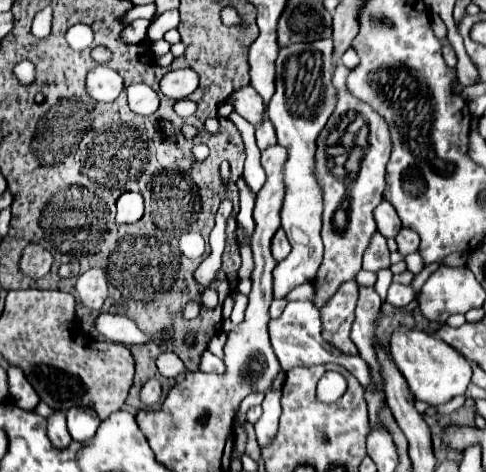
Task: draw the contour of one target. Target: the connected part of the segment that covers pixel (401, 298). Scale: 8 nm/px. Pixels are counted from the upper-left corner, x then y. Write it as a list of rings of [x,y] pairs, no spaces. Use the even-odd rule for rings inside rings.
[[[391,283],[387,293],[387,303],[391,303],[393,307],[407,307],[413,299],[415,299],[415,291],[411,285]]]

